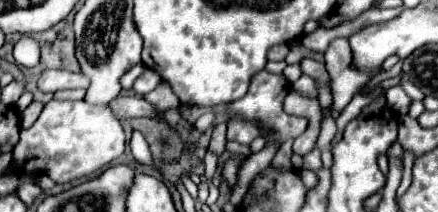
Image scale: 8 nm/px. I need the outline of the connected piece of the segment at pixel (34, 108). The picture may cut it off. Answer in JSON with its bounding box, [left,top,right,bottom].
[20,102,44,128]

